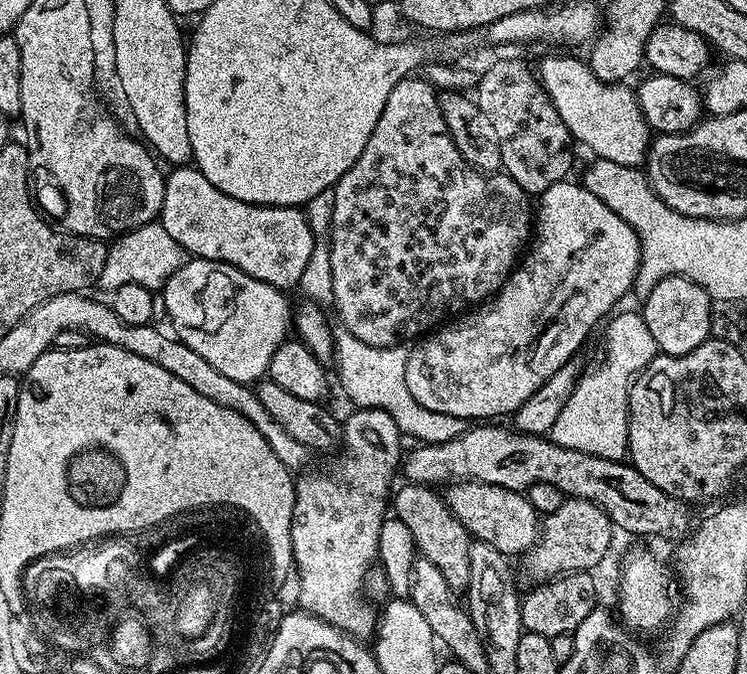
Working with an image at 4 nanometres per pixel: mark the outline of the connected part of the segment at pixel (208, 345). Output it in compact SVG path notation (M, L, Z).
M189 258L177 273L164 284L162 289L162 308L168 311L168 316L172 319L171 331L176 339L181 340L186 346L190 346L190 350L195 350L201 358L206 358L206 362L210 362L210 366L215 366L221 374L226 374L226 378L234 378L234 382L242 382L243 384L252 386L257 382L265 379L270 366L270 358L274 358L274 350L278 350L278 346L286 339L289 339L290 329L294 324L294 308L288 305L288 300L281 289L270 286L266 282L258 282L258 278L250 278L250 274L246 274L242 270L238 270L229 264L223 264L217 260L201 260L199 258Z

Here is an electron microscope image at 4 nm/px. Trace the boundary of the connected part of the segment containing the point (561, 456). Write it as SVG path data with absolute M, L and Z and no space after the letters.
M480 422L470 426L458 438L450 442L437 444L420 444L412 453L405 455L402 460L402 476L405 481L413 484L426 484L429 486L447 485L457 480L473 480L490 486L502 486L506 490L527 493L530 486L538 482L550 482L564 492L565 497L573 500L594 502L608 515L613 525L632 536L676 536L680 538L689 531L688 508L683 500L675 500L670 494L658 490L654 482L646 482L642 474L633 468L631 463L624 460L611 460L598 458L594 454L586 454L582 450L570 450L566 446L556 444L547 435L529 436L527 432L518 432L511 427L499 428L496 422Z

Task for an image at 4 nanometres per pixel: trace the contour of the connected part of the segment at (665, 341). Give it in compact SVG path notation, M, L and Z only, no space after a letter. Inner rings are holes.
M664 276L649 290L644 308L642 307L642 315L651 337L663 355L690 354L690 350L702 346L702 342L711 337L711 326L714 323L712 304L713 297L708 295L707 290L687 276Z

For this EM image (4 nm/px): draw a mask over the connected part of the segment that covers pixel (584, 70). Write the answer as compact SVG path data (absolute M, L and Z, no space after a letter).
M576 56L546 57L538 67L538 79L577 145L585 144L593 157L618 162L618 166L634 168L645 163L654 136L638 106L635 91L628 89L627 83L602 82L589 64Z

